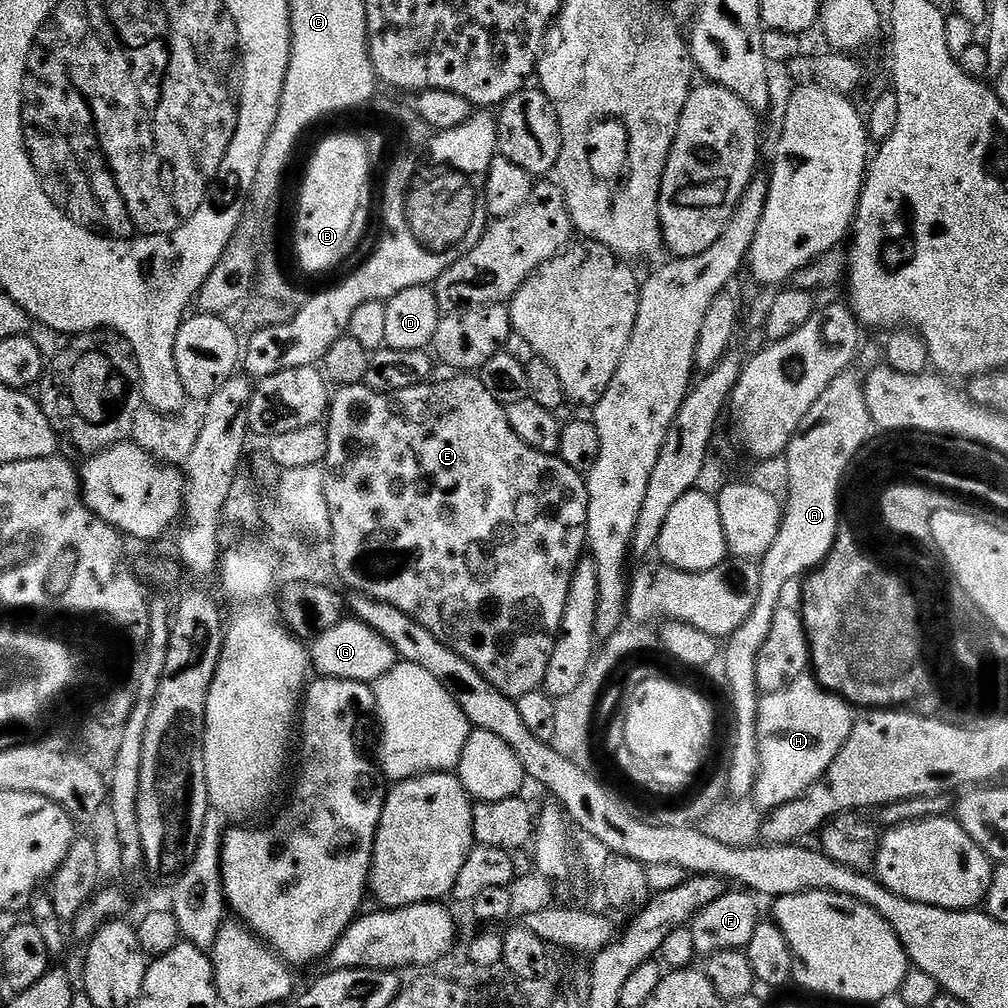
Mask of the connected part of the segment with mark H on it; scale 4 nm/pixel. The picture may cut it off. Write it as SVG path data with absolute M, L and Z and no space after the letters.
M808 673L795 680L778 693L764 694L759 704L759 718L756 720L758 778L754 786L755 807L762 812L776 810L782 805L798 799L809 791L824 776L849 740L855 724L851 705L826 691L815 677Z

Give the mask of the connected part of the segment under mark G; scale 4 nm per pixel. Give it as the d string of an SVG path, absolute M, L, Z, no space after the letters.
M346 618L338 626L319 633L315 640L316 645L313 643L310 648L313 667L321 677L329 680L349 680L372 686L390 674L398 663L394 646L378 630L355 618Z

